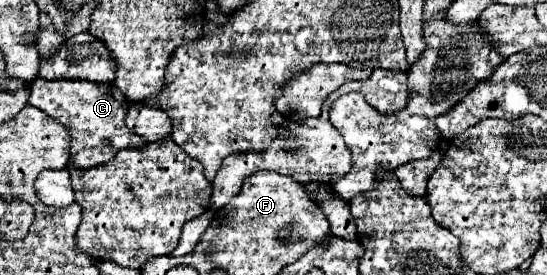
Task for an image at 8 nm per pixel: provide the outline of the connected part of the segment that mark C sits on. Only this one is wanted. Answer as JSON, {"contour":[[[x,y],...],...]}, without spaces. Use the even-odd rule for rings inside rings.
{"contour":[[[36,79],[32,81],[28,105],[48,113],[52,119],[60,121],[68,129],[72,139],[70,155],[76,169],[90,169],[108,163],[122,149],[140,149],[146,145],[142,137],[126,127],[124,117],[130,103],[114,83]]]}

